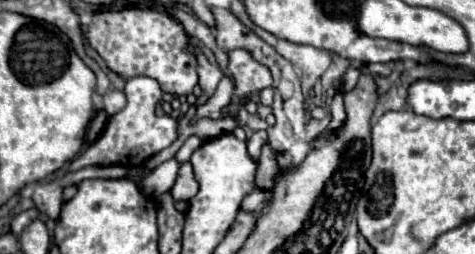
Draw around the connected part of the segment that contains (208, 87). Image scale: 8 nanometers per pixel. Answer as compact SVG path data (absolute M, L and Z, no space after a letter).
M196 48L196 56L198 56L198 76L200 76L198 84L202 86L202 92L204 92L198 98L198 102L206 102L212 96L212 92L216 90L216 86L218 86L218 82L222 78L222 70L218 66L212 66L198 48Z

